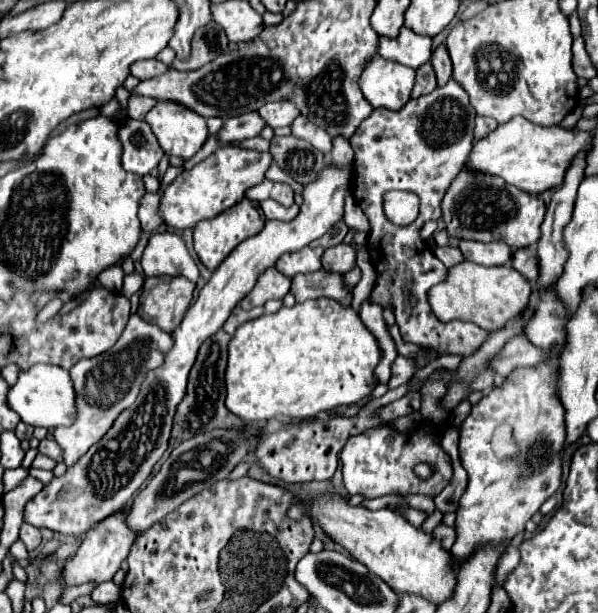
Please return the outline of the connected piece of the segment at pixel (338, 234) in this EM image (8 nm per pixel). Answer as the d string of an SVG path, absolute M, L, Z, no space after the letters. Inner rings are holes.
M339 221L329 233L325 233L321 239L313 241L311 247L323 247L323 249L329 249L329 247L333 247L333 245L339 245L339 243L343 243L347 231L349 231L349 227L347 227L343 221Z

